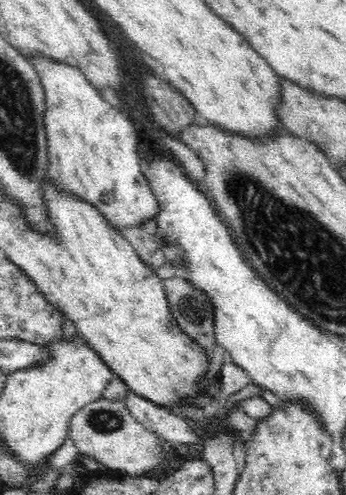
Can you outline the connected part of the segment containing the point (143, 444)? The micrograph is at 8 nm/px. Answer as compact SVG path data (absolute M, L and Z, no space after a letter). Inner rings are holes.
M100 398L78 409L78 412L75 412L70 419L69 436L80 453L104 464L111 471L125 473L126 475L156 476L160 472L166 472L172 464L175 466L179 464L174 459L176 450L171 446L166 446L166 443L162 443L158 436L140 424L122 401Z

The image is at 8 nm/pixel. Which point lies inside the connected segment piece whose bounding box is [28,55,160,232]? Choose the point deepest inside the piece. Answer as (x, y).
(92, 147)

